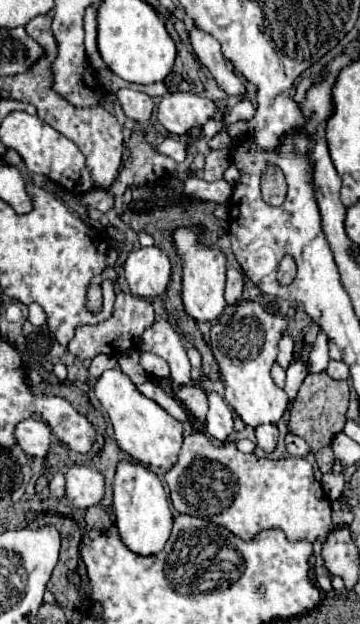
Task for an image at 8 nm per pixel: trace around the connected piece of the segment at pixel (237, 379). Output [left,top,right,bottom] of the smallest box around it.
[209,300,293,428]

